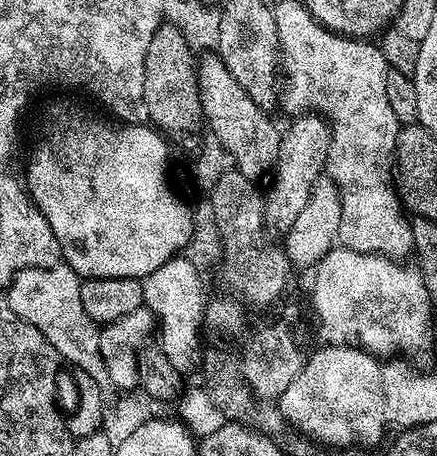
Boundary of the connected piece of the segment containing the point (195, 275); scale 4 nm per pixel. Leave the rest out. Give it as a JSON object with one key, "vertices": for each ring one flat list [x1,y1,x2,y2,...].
{"vertices":[[176,256,162,266,157,272,153,272,147,278,142,279,143,304,150,310,157,323,157,347,169,358,169,363,180,372,187,372,200,365,201,345,199,346,199,329,205,326,205,311,208,299,203,298,203,278,200,267,191,263,190,257]]}

